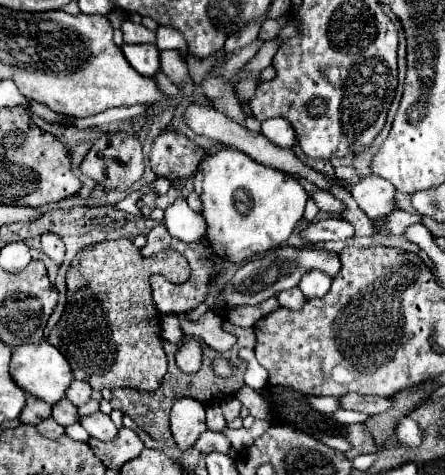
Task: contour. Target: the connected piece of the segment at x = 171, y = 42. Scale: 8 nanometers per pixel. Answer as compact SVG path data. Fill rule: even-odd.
M160 25L156 29L156 47L158 49L178 49L186 57L186 41L174 27L164 27Z

